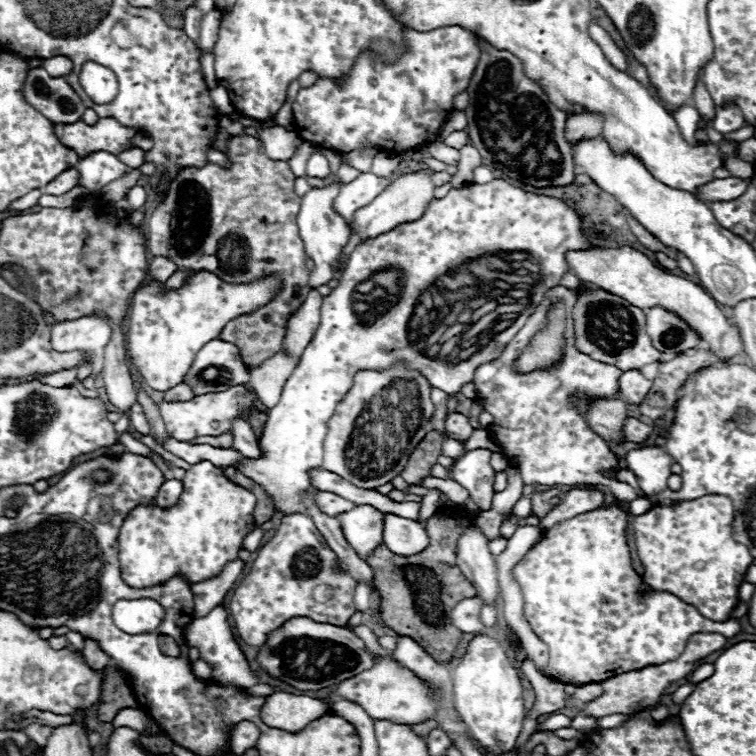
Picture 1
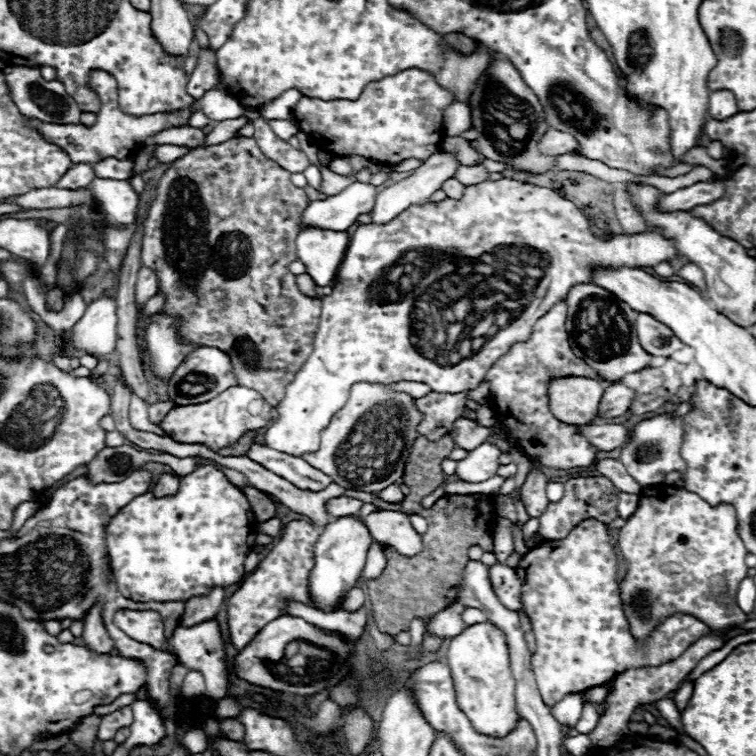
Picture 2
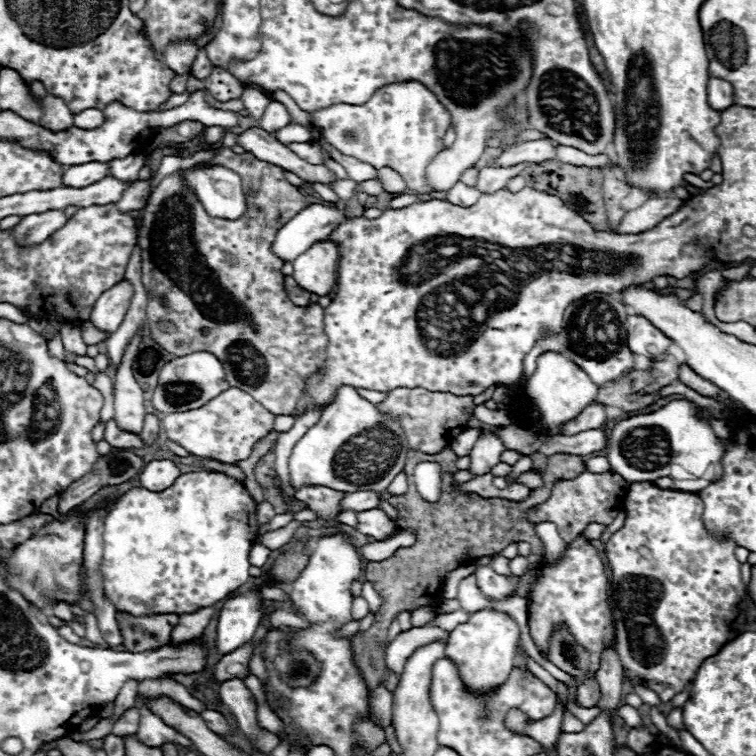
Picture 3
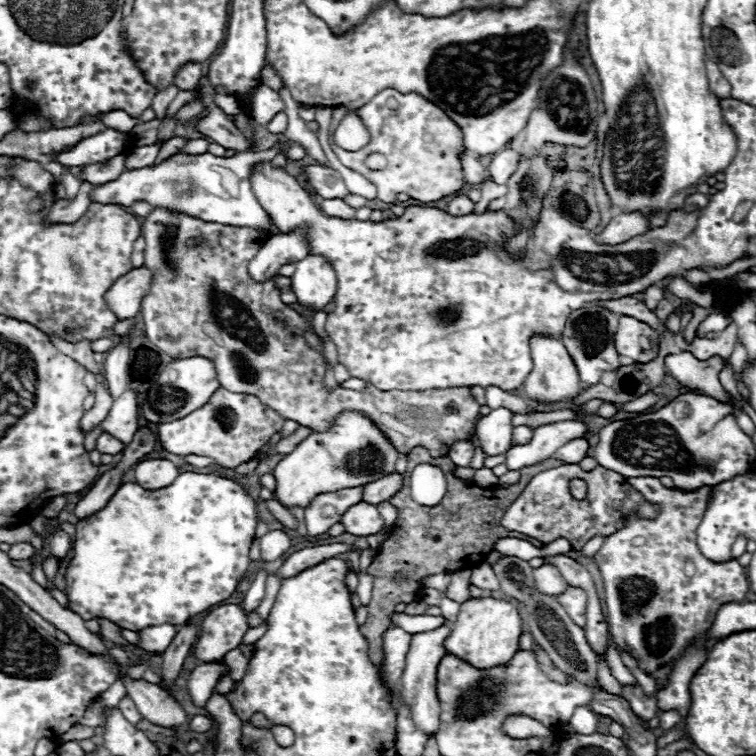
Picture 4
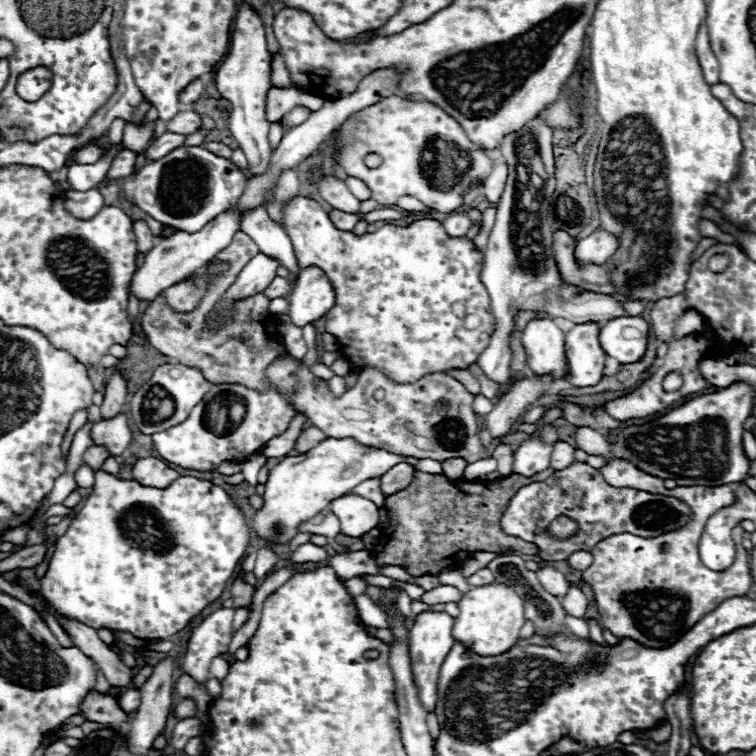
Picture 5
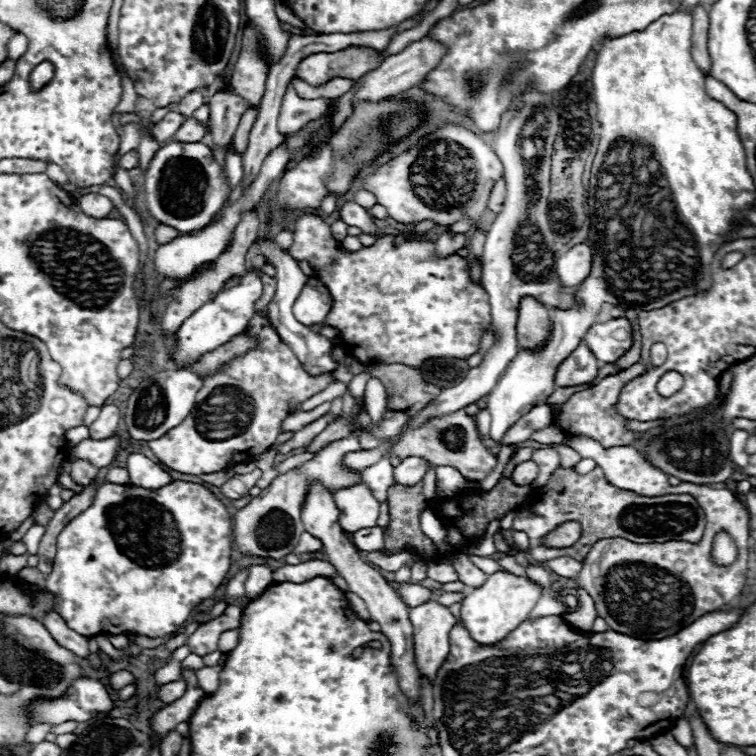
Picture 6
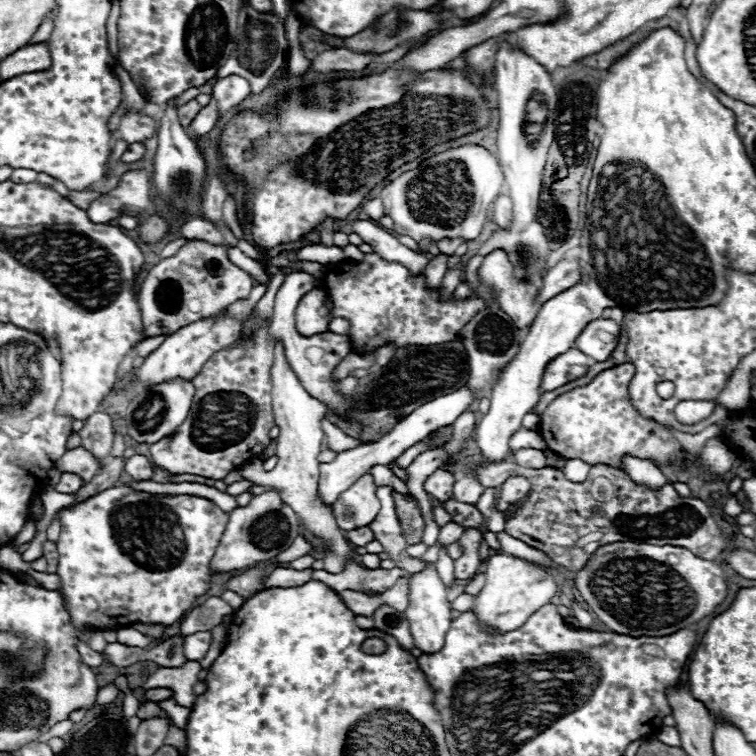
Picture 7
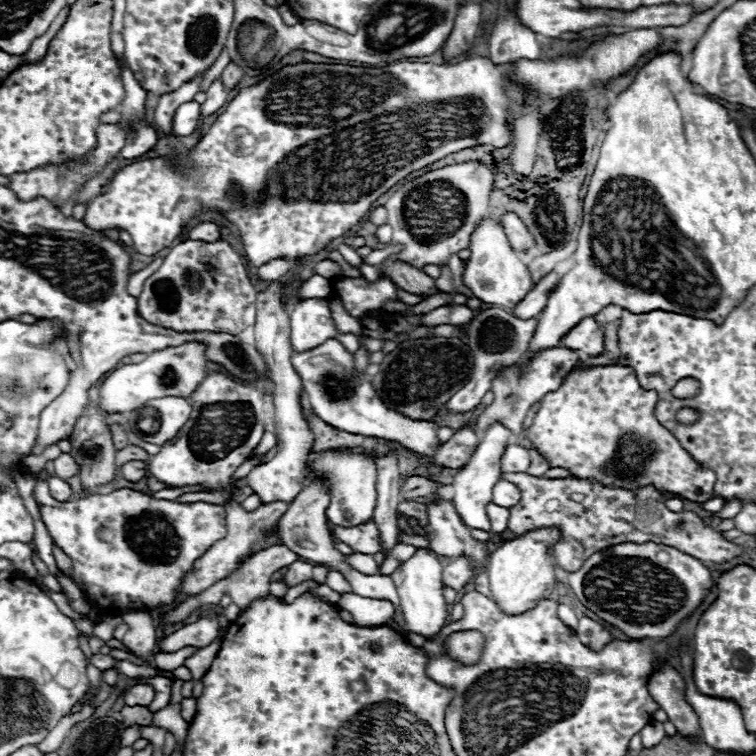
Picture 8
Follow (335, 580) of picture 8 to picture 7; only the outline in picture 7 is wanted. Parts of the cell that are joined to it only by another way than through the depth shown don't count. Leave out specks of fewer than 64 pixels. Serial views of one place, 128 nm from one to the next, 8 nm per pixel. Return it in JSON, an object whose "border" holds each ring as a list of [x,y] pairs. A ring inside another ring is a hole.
{"border":[[[280,340],[274,344],[274,364],[270,368],[270,378],[272,378],[272,412],[274,412],[274,424],[280,428],[280,436],[276,438],[276,456],[278,462],[276,466],[266,472],[262,468],[262,462],[248,462],[240,468],[242,476],[250,480],[256,486],[264,486],[266,490],[276,490],[296,514],[304,522],[308,530],[312,530],[316,536],[324,538],[328,546],[328,554],[322,558],[324,560],[324,570],[330,574],[342,572],[342,560],[350,558],[356,560],[358,556],[352,552],[352,546],[348,540],[342,536],[342,530],[336,526],[332,510],[328,506],[322,506],[318,500],[318,452],[320,452],[320,442],[324,440],[320,420],[326,416],[326,406],[312,398],[296,374],[292,372],[284,346]]]}

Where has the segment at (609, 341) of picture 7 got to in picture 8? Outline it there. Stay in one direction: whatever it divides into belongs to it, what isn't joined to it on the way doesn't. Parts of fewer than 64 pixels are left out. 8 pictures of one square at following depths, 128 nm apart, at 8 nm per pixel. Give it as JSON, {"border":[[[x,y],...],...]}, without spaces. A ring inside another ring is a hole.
{"border":[[[584,318],[582,322],[578,322],[578,326],[574,326],[568,334],[562,336],[560,344],[570,350],[582,350],[590,356],[596,356],[604,350],[602,326],[596,324],[594,318]]]}

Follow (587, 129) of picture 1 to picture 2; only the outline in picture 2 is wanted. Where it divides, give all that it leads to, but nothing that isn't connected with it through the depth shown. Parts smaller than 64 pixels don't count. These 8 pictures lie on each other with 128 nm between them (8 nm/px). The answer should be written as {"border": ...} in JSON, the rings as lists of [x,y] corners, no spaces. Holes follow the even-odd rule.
{"border":[[[548,130],[538,140],[538,150],[548,156],[560,156],[560,154],[568,154],[568,152],[578,152],[578,144],[570,134],[564,134],[558,130]]]}

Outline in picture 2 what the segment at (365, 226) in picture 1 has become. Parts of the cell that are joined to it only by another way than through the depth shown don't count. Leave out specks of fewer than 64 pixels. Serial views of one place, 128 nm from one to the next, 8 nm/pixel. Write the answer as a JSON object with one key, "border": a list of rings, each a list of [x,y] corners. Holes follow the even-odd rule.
{"border":[[[444,150],[432,154],[420,168],[416,168],[416,170],[412,172],[410,178],[404,178],[404,180],[396,182],[396,184],[384,188],[384,190],[378,194],[376,204],[374,204],[374,210],[370,212],[370,214],[372,214],[372,222],[376,222],[376,224],[388,222],[388,220],[392,220],[394,216],[398,216],[402,210],[406,210],[408,206],[412,206],[412,204],[418,204],[418,206],[424,204],[424,202],[428,200],[428,196],[434,194],[436,190],[440,190],[442,184],[444,184],[448,178],[454,178],[454,174],[456,174],[456,170],[458,170],[460,166],[462,166],[462,164],[460,164],[460,160],[458,160],[456,154],[450,154],[450,152],[444,152]]]}

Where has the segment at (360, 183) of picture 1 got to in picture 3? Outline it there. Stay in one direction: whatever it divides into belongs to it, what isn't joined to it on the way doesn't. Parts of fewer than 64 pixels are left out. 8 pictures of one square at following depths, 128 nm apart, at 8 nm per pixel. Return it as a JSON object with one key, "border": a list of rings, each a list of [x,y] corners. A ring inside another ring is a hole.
{"border":[[[312,204],[286,222],[272,242],[272,254],[282,262],[292,262],[312,244],[324,242],[346,214],[330,204]]]}

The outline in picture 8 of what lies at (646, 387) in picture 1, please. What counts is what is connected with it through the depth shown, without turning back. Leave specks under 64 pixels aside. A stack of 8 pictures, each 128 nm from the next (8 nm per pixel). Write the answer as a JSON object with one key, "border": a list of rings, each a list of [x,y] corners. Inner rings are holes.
{"border":[[[498,480],[494,490],[492,490],[492,502],[496,506],[502,506],[502,508],[512,508],[516,506],[520,500],[520,490],[518,486],[514,486],[512,482],[506,482],[506,480]]]}

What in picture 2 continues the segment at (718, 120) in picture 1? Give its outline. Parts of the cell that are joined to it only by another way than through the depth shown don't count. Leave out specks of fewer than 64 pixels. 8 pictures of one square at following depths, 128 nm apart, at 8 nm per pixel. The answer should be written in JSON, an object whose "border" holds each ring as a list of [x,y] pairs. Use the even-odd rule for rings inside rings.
{"border":[[[714,90],[710,92],[710,118],[724,120],[738,112],[734,94],[730,90]]]}

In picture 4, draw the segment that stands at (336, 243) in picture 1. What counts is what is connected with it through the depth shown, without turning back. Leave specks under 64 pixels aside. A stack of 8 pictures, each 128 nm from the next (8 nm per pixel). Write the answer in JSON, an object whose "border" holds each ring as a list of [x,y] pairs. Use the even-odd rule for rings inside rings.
{"border":[[[306,256],[296,262],[292,292],[296,294],[296,304],[312,306],[316,312],[322,310],[336,294],[336,274],[332,266],[322,256]]]}

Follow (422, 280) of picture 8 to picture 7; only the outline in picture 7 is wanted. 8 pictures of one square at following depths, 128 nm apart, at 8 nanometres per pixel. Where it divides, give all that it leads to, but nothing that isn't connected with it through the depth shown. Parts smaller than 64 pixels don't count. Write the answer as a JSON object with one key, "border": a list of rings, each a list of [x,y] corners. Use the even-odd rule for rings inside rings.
{"border":[[[354,220],[352,230],[374,248],[374,252],[386,262],[398,262],[410,270],[412,276],[420,276],[426,270],[428,256],[416,254],[398,242],[394,234],[376,226],[372,220]]]}

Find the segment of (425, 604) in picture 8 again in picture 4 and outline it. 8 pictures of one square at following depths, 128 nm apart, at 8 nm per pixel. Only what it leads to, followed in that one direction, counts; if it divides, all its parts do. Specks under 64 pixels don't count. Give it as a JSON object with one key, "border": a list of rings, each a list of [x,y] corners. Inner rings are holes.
{"border":[[[444,622],[442,626],[430,630],[430,632],[418,632],[412,634],[412,644],[410,644],[410,652],[406,656],[406,668],[402,672],[400,684],[402,684],[402,696],[406,700],[406,704],[410,706],[410,714],[414,718],[414,722],[418,722],[418,726],[426,732],[426,734],[436,734],[438,726],[440,726],[440,700],[436,694],[436,684],[438,684],[438,664],[444,658],[444,654],[448,652],[444,648],[444,640],[450,636],[452,632],[452,624]]]}

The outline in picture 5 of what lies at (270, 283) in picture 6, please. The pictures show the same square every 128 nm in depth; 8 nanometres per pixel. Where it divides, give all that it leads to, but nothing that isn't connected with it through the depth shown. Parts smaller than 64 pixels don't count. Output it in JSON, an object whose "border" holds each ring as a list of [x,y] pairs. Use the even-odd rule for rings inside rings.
{"border":[[[276,276],[276,280],[264,290],[264,296],[266,298],[270,298],[270,300],[274,300],[274,298],[280,298],[280,296],[284,296],[284,294],[288,294],[292,288],[290,288],[290,284],[288,284],[288,280],[286,278],[280,278],[280,276]]]}

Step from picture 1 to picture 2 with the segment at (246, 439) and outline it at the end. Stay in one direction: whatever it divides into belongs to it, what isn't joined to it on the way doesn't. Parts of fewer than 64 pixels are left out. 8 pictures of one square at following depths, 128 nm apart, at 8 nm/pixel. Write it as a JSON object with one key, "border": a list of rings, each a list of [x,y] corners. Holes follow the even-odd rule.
{"border":[[[252,444],[248,456],[254,462],[258,462],[260,466],[264,466],[266,470],[286,478],[290,484],[294,484],[300,490],[320,492],[320,490],[324,490],[332,482],[320,470],[314,470],[310,464],[306,464],[302,458],[290,456],[290,454],[282,454],[278,450],[268,448],[268,446]]]}

